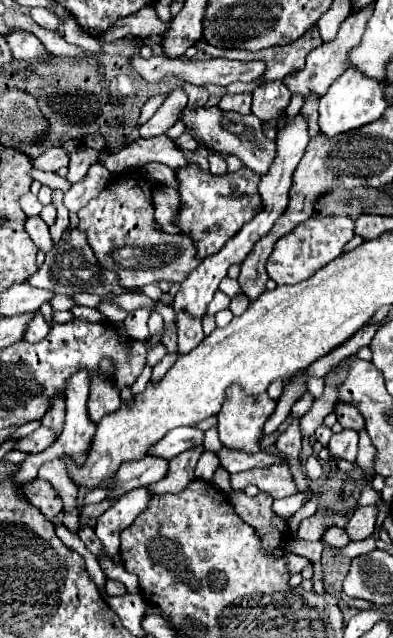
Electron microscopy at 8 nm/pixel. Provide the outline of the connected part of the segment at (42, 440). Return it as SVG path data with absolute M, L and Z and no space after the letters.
M40 426L40 428L34 430L30 436L18 440L16 448L18 448L18 450L24 450L24 452L28 452L28 454L36 454L36 452L48 448L48 446L54 444L54 442L56 442L56 432L54 432L52 428Z

